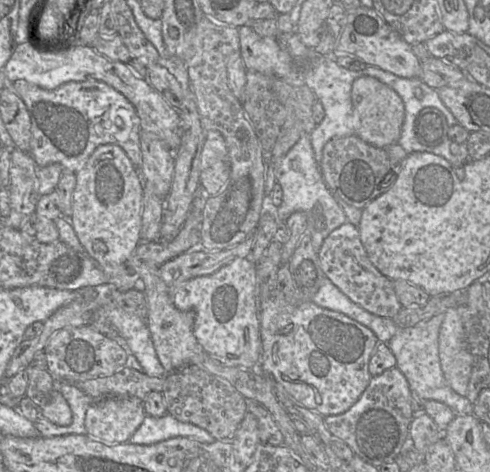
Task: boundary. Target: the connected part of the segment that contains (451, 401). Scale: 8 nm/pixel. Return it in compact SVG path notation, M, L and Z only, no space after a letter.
M440 312L428 321L414 327L398 330L397 334L387 343L396 358L396 368L406 377L410 389L416 399L421 400L422 410L436 423L444 433L455 416L473 415L473 404L458 395L447 383L441 369L439 359L439 332L444 320Z

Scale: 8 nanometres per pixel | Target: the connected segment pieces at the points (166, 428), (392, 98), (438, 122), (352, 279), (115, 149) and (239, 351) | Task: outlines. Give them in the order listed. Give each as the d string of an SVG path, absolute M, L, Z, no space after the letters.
M165 414L162 417L146 415L129 442L150 445L175 437L187 437L202 443L212 443L215 440L206 430Z
M363 75L354 80L351 99L357 117L357 137L376 147L397 143L405 119L405 109L402 99L395 91L376 78Z
M424 108L417 115L414 128L417 140L427 147L436 147L445 140L466 144L470 132L459 124L448 126L444 115L435 108Z
M350 222L333 230L325 238L318 251L318 259L325 276L351 301L366 311L393 319L402 309L393 289L393 281L372 264L361 242L358 228Z
M105 144L93 151L86 165L76 172L75 176L76 186L72 195L70 222L83 251L101 268L124 264L141 242L144 181L139 169L132 164L121 147Z
M236 259L217 272L182 282L171 291L174 306L196 314L193 333L203 351L226 365L257 369L262 355L256 263Z

